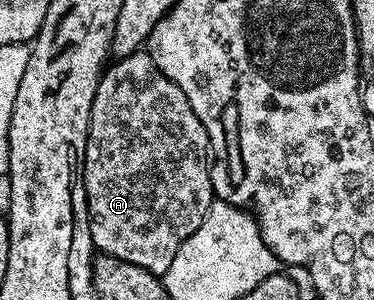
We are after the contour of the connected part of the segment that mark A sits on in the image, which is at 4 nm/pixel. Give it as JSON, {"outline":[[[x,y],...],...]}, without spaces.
{"outline":[[[145,53],[123,55],[103,70],[90,110],[90,132],[86,138],[84,185],[90,210],[90,236],[103,255],[143,267],[153,275],[165,276],[176,257],[176,249],[200,229],[211,203],[215,202],[210,180],[208,133],[192,113],[188,97]]]}

